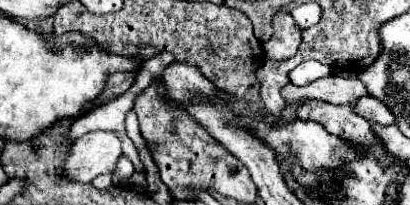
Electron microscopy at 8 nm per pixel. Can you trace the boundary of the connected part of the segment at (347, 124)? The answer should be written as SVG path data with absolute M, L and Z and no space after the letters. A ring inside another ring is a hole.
M305 101L297 109L297 119L311 119L321 123L329 133L341 135L343 139L361 143L367 149L373 149L373 155L381 165L389 165L391 159L377 143L375 133L371 131L369 121L353 113L351 105L333 105L325 101ZM377 145L377 147L375 147Z

